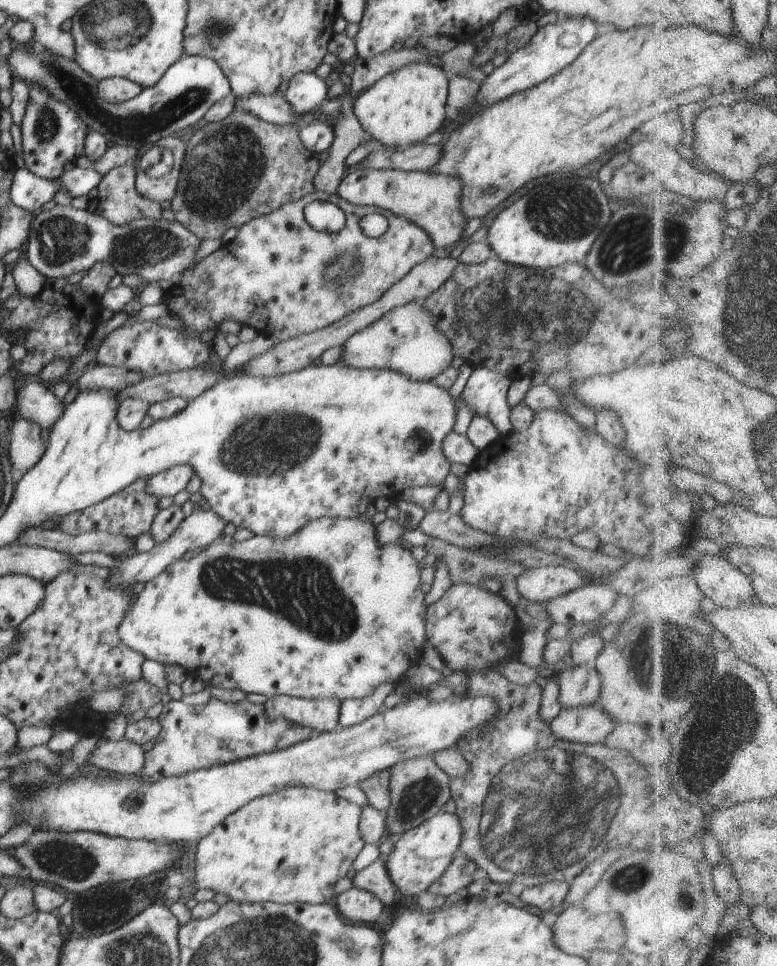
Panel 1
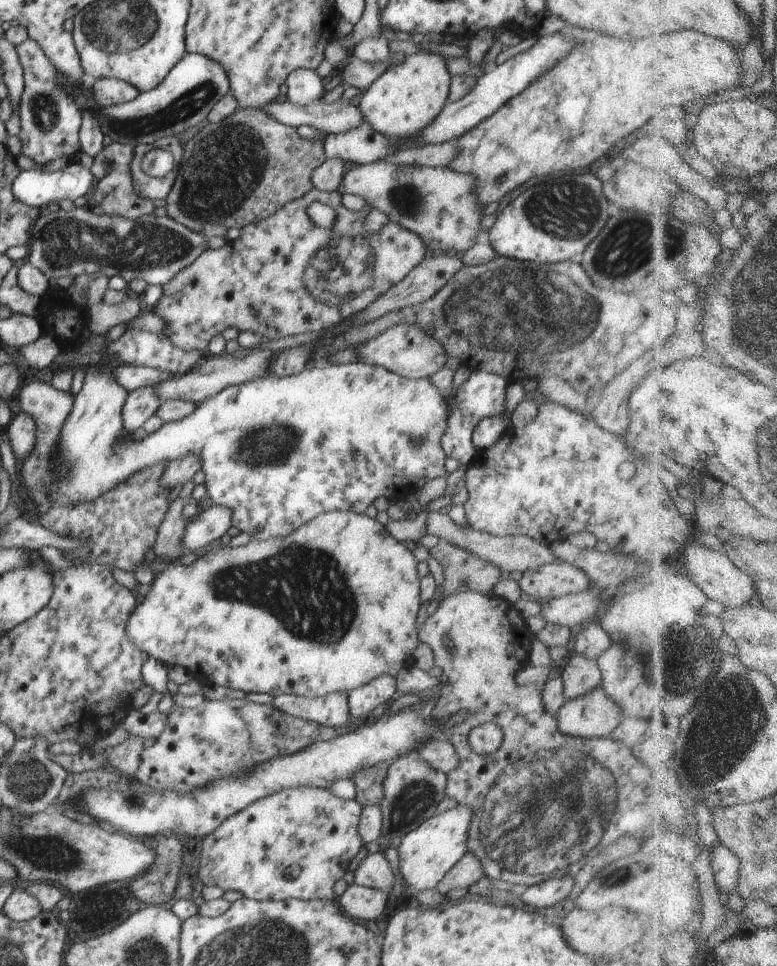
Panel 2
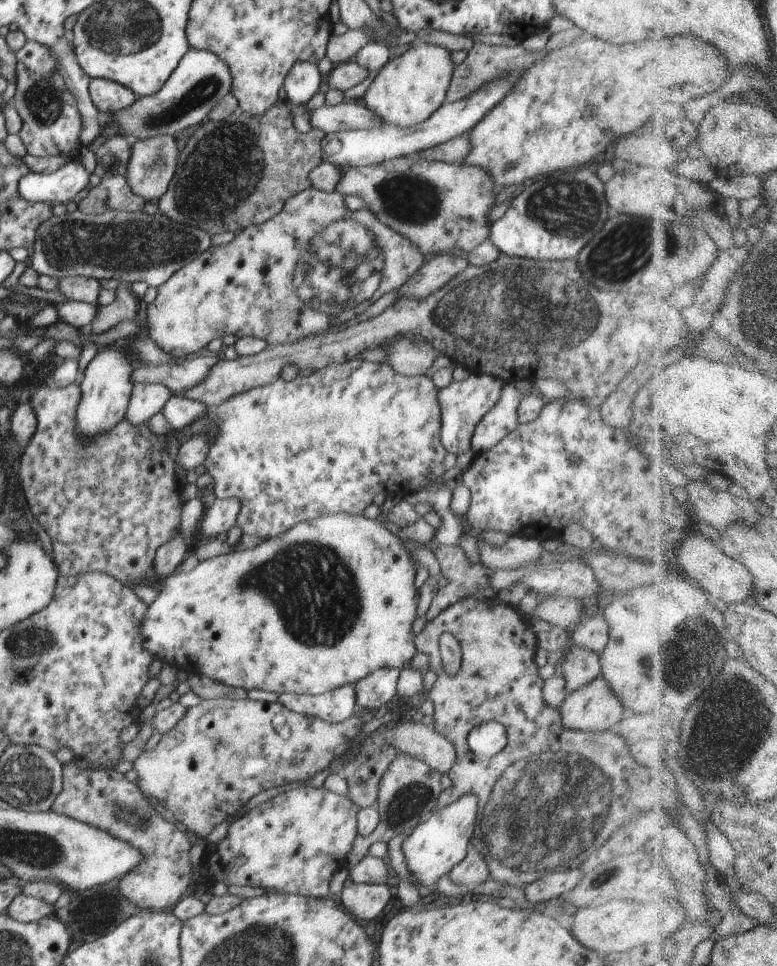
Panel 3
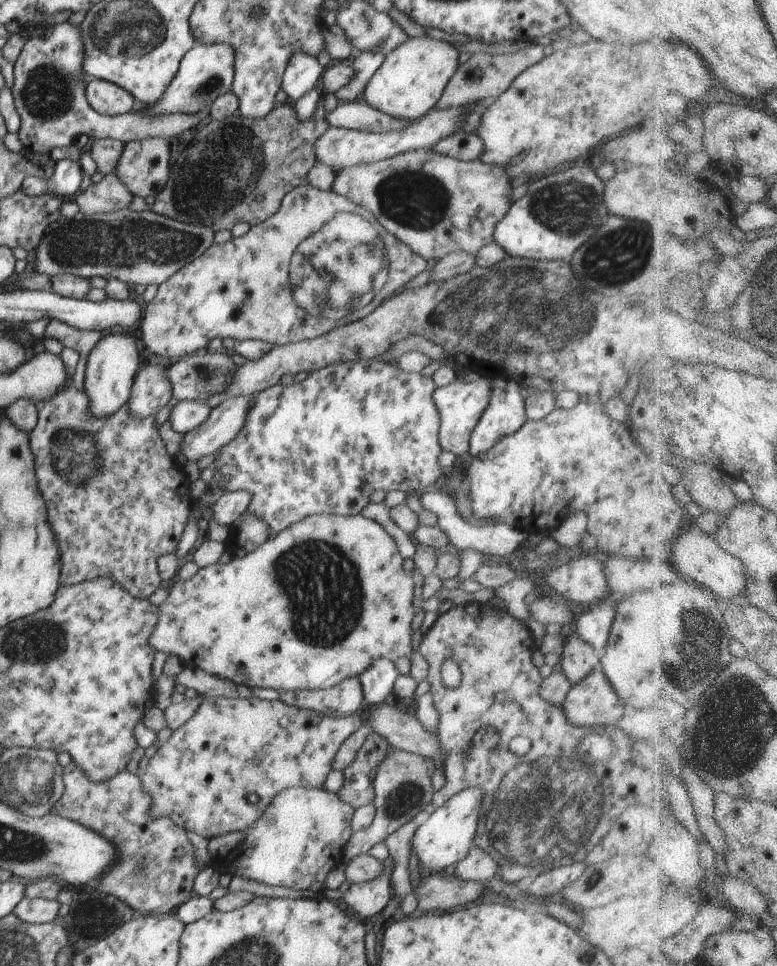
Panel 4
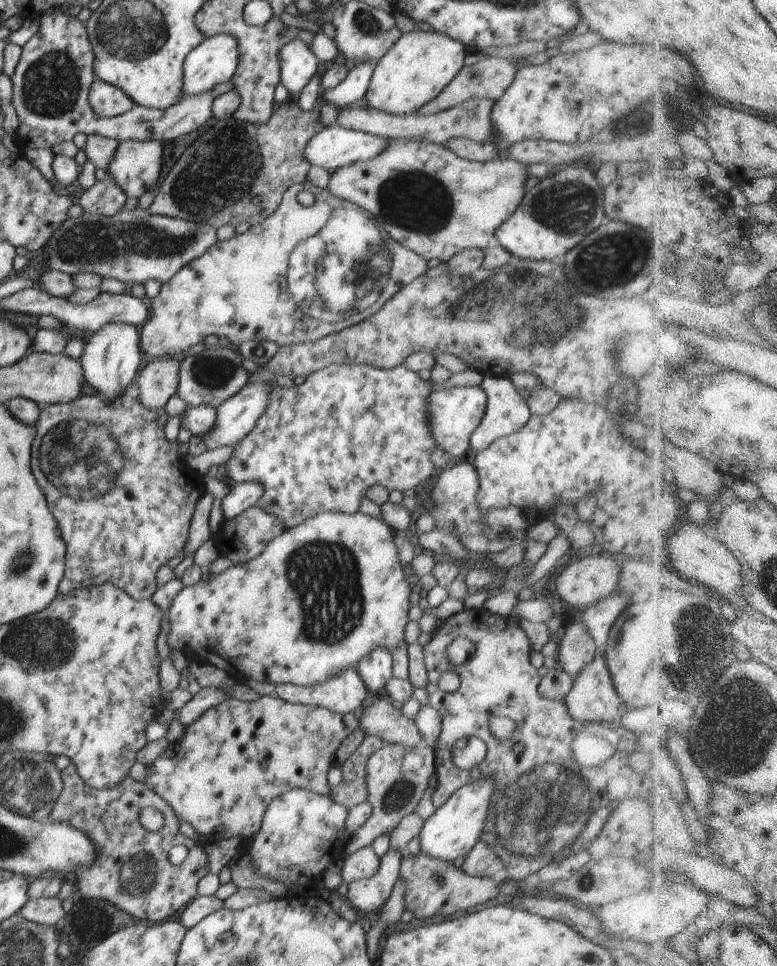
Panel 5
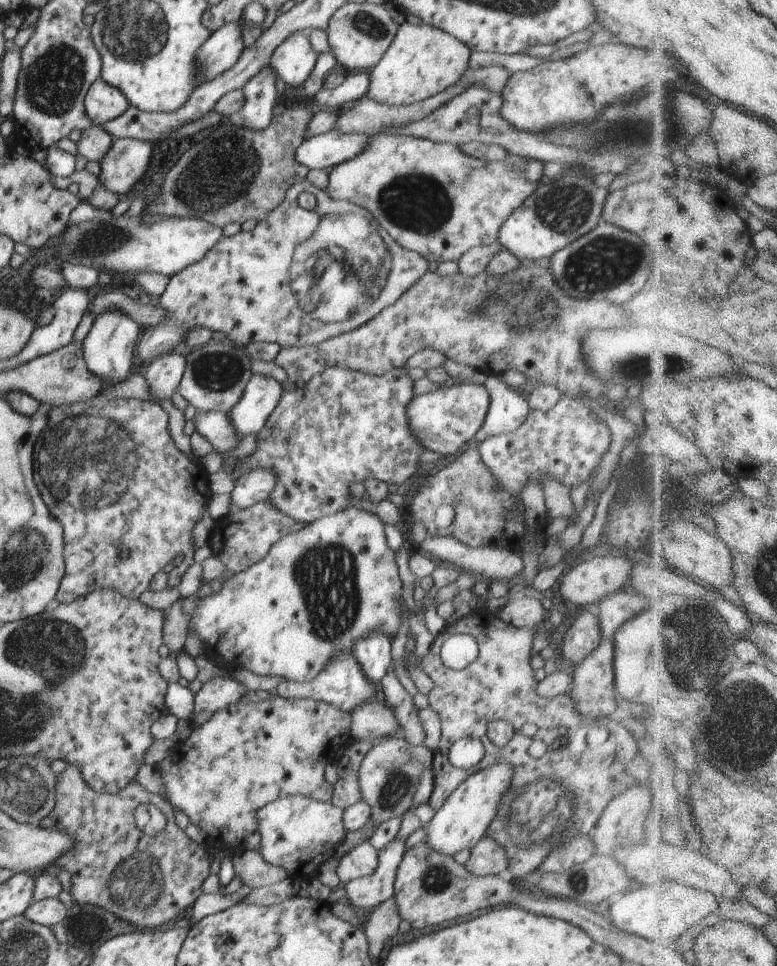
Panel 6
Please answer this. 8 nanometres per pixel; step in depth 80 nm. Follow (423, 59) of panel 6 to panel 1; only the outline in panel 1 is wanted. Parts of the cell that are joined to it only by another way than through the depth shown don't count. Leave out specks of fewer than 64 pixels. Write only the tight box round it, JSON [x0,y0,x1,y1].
[352,62,449,150]

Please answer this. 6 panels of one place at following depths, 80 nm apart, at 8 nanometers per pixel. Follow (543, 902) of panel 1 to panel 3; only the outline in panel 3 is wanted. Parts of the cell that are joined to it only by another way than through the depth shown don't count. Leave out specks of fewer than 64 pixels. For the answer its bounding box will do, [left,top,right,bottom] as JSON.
[516,867,583,906]

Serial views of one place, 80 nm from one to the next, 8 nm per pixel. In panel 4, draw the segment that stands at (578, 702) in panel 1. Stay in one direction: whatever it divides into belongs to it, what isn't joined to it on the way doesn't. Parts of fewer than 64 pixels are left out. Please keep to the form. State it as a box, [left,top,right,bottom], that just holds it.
[560,627,600,684]

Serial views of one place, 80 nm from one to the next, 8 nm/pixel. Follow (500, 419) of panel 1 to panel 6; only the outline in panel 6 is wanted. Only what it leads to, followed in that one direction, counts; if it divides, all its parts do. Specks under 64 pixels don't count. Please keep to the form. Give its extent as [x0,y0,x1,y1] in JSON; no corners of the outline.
[407,384,489,456]

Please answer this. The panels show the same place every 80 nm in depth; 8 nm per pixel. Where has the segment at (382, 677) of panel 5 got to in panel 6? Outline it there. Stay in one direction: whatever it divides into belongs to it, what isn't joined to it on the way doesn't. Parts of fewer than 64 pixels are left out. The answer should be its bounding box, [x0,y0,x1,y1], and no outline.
[353,631,392,684]

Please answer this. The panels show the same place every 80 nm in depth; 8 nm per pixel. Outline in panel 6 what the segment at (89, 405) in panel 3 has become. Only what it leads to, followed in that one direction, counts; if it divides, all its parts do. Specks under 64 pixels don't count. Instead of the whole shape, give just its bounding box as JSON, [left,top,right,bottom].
[82,309,140,386]

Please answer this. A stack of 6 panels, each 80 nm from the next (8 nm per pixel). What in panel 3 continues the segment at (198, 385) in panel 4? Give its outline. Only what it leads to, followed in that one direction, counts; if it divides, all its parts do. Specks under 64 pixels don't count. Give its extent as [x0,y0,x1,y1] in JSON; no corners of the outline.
[131,354,221,397]

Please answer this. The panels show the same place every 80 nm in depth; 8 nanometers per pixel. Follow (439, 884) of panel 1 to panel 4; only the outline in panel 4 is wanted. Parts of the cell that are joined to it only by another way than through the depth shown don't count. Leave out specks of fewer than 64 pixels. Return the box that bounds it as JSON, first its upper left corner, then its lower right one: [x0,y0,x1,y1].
[454,846,498,882]

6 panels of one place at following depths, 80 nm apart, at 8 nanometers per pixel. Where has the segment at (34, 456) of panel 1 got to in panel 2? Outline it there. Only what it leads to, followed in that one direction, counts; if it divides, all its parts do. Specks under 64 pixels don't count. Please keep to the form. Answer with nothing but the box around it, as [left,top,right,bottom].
[8,411,37,459]

